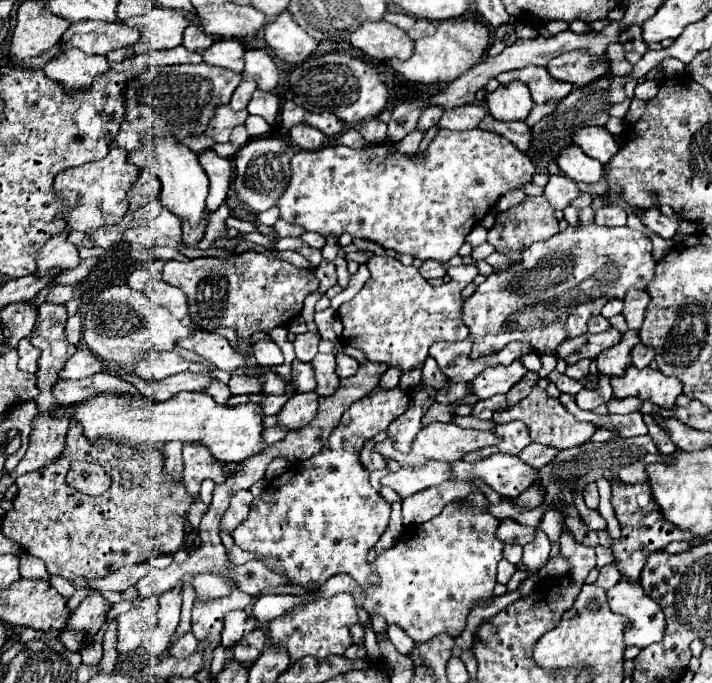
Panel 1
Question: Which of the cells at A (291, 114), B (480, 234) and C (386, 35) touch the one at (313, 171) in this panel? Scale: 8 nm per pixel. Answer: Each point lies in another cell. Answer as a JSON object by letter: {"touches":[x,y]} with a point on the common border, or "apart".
{"A":"apart","B":{"touches":[470,231]},"C":"apart"}

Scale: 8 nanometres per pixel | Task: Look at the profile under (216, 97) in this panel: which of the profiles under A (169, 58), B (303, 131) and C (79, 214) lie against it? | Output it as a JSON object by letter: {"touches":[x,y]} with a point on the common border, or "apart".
{"A":{"touches":[176,64]},"B":"apart","C":{"touches":[120,147]}}

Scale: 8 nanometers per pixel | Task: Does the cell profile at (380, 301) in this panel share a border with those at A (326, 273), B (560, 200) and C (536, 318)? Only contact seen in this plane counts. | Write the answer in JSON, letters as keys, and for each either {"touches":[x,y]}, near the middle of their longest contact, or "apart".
{"A":"apart","B":"apart","C":{"touches":[463,318]}}

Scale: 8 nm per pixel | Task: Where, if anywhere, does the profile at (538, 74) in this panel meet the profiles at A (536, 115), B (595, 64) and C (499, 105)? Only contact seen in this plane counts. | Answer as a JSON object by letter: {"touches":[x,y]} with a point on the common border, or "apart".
{"A":{"touches":[545,102]},"B":{"touches":[557,78]},"C":{"touches":[522,84]}}

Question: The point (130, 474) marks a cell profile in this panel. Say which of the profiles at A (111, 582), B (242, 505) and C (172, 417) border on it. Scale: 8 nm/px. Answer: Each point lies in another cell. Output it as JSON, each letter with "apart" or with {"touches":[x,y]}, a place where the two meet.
{"A":{"touches":[105,576]},"B":"apart","C":{"touches":[108,439]}}

